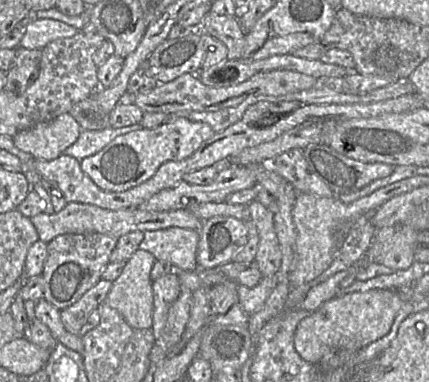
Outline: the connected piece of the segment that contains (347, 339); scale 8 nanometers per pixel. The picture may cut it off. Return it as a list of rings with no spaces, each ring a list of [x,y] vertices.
[[[371,289],[337,295],[299,322],[294,347],[303,360],[312,364],[335,353],[356,352],[389,334],[402,305],[396,290]]]

